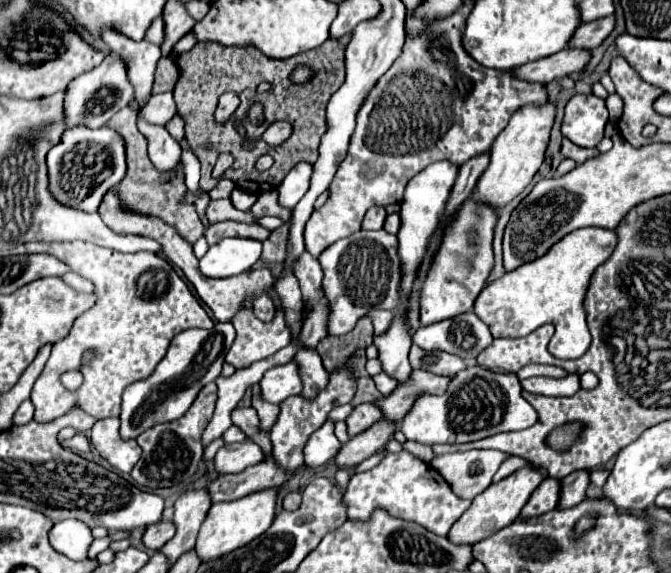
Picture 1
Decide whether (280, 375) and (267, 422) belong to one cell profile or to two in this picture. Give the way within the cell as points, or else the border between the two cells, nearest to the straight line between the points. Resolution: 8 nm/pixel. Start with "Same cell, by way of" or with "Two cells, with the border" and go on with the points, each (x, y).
Two cells, with the border (259, 384), (259, 386), (261, 387), (261, 398), (264, 398), (266, 401), (269, 401), (273, 404), (279, 404)

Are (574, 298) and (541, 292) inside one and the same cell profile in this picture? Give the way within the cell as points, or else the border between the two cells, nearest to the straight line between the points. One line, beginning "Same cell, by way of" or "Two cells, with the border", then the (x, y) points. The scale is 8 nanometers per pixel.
Same cell, by way of (558, 289)

